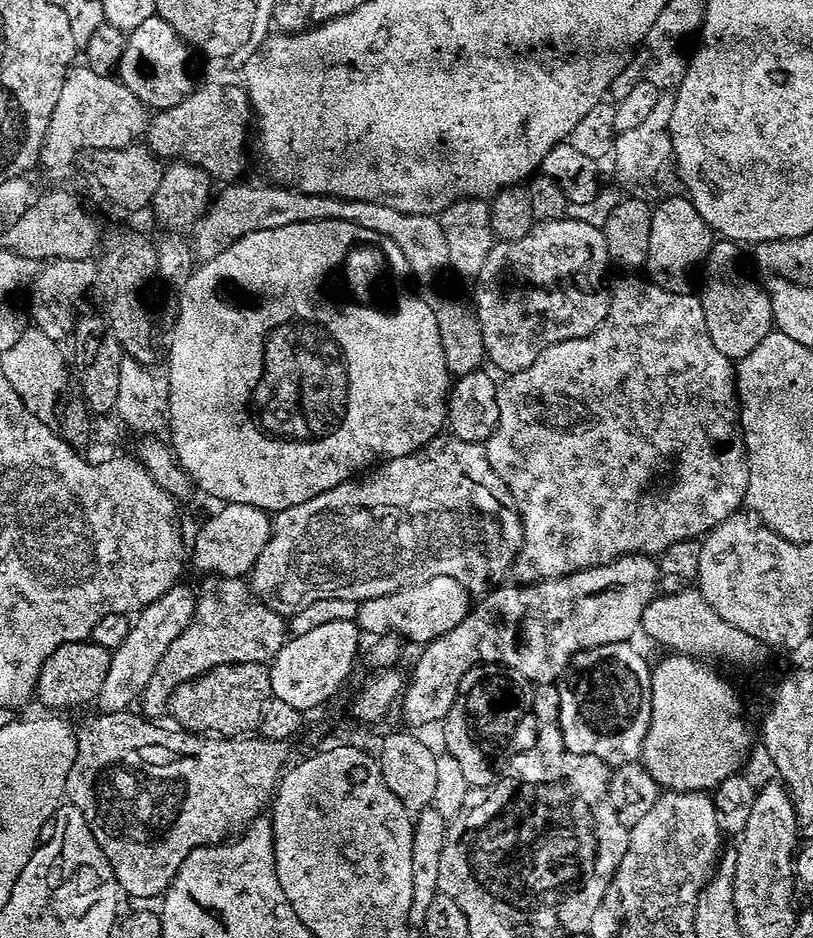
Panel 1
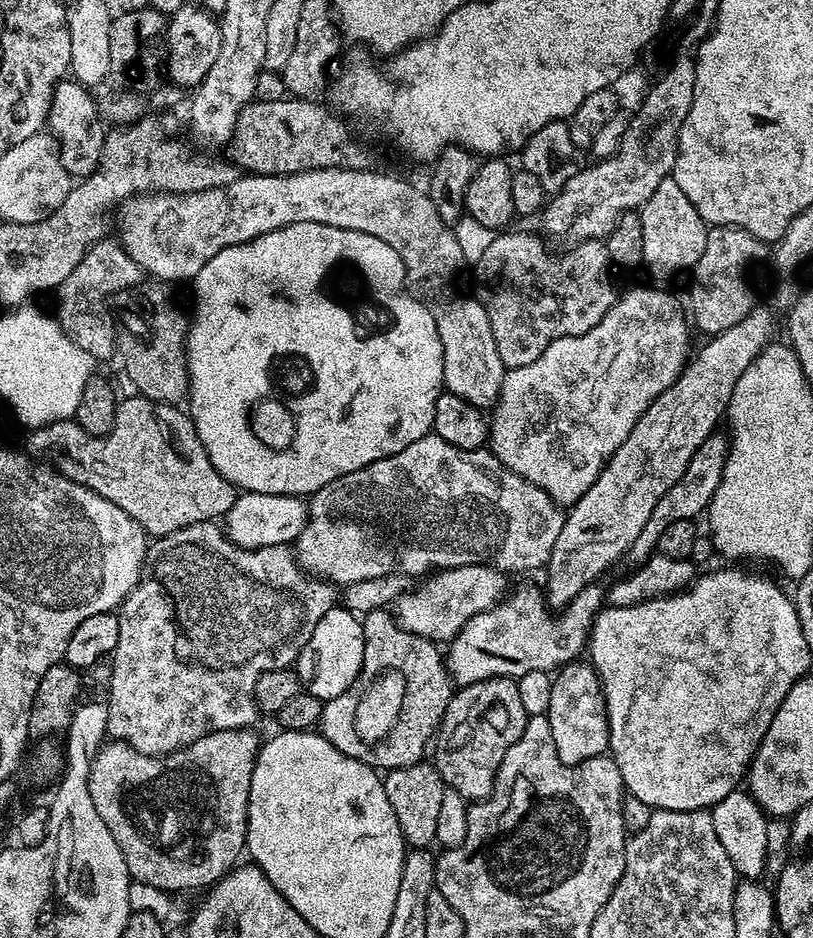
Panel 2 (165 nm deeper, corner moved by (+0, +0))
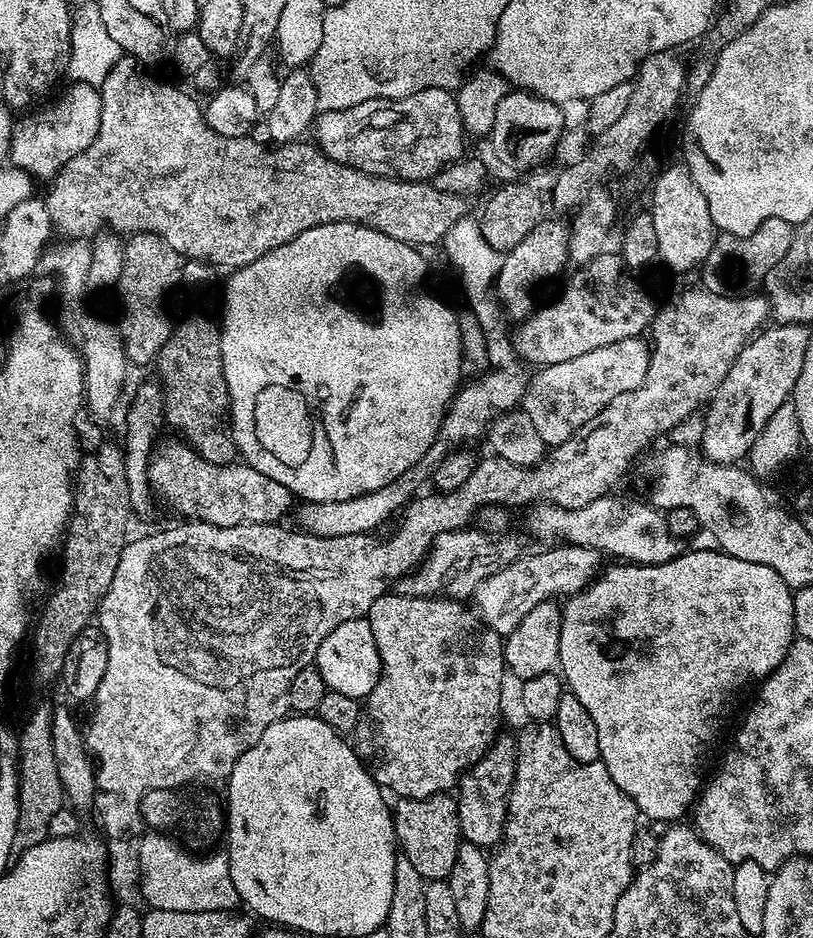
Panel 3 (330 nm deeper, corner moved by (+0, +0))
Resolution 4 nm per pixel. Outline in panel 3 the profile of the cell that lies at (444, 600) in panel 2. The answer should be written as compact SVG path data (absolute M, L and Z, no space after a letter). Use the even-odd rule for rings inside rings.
M556 544L548 552L538 552L531 556L520 556L498 574L480 582L472 595L478 615L484 624L501 636L513 632L514 627L530 614L539 602L555 597L561 589L563 595L583 592L602 572L602 554L597 548L587 548L581 544Z

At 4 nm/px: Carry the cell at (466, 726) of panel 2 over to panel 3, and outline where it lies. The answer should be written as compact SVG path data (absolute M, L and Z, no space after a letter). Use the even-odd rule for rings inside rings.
M497 735L486 755L461 776L458 791L454 796L461 837L485 850L495 849L504 836L508 817L508 795L516 773L516 741L511 735L504 735Z

